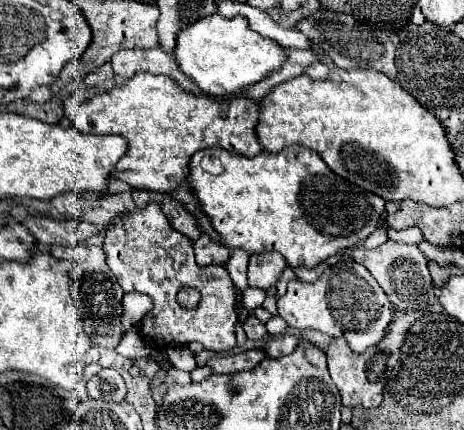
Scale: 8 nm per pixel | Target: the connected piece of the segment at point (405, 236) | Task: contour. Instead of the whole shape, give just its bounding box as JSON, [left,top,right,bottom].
[377,223,424,245]

